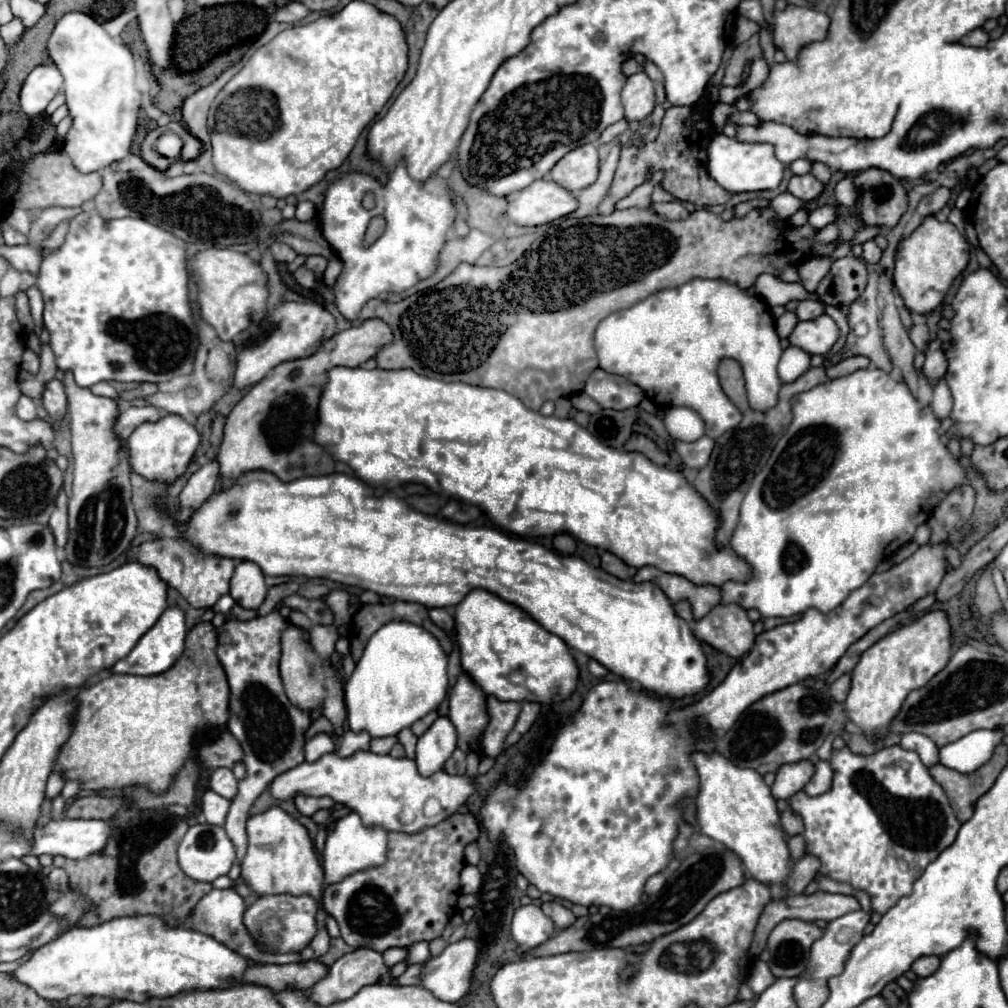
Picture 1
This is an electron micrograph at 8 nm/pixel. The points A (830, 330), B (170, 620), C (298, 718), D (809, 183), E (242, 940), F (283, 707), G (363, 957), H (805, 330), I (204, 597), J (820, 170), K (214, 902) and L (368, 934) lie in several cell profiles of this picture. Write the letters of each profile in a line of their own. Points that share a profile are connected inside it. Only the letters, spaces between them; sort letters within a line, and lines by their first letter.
A H
B
C F
D
E K
G
I
J
L

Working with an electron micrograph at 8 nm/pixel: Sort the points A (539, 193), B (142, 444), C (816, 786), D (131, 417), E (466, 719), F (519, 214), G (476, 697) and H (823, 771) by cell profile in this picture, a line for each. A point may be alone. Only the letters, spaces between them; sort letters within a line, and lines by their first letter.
A F
B
C H
D
E G

